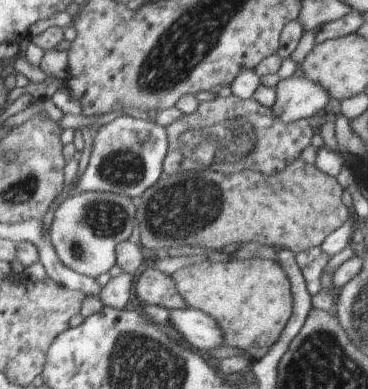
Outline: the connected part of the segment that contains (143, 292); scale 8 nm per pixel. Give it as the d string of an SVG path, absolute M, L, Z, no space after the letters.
M152 264L136 283L136 298L141 304L156 305L166 310L188 308L186 301L177 291L173 277L156 269Z

